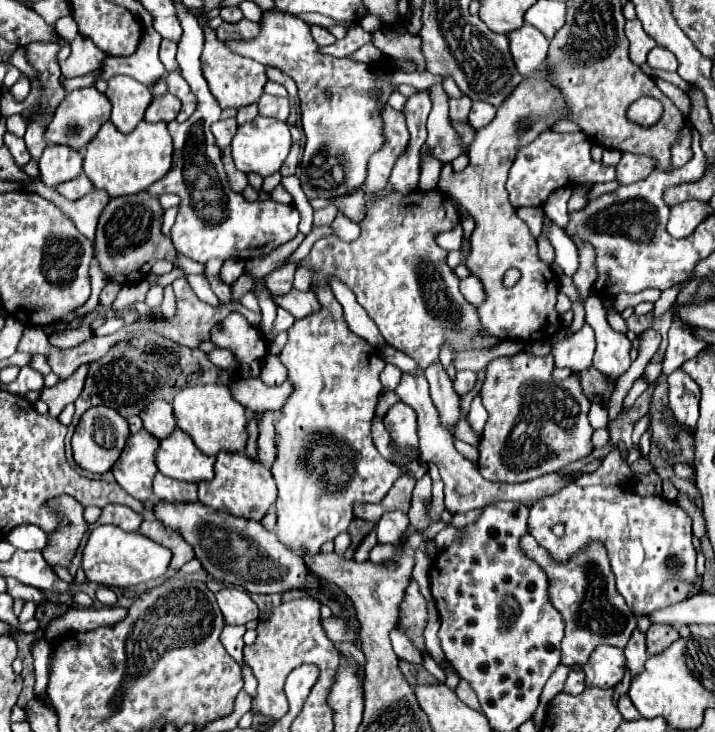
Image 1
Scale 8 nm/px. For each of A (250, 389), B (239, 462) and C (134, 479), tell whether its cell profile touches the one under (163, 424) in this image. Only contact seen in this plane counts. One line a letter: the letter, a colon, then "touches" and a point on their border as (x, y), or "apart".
A: apart
B: apart
C: touches (150, 433)

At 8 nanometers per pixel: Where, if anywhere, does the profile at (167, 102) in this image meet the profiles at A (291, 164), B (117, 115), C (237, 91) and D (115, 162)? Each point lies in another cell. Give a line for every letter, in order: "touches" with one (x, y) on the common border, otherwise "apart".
A: apart
B: touches (147, 108)
C: apart
D: touches (156, 122)

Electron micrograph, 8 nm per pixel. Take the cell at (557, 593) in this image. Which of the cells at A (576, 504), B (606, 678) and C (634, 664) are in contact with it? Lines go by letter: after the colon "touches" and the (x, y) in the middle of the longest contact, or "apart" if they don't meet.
A: touches (581, 552)
B: touches (598, 647)
C: touches (629, 638)

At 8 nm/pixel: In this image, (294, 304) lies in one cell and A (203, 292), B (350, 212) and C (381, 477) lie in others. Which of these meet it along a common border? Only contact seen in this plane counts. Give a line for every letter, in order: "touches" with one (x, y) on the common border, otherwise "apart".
A: apart
B: apart
C: touches (315, 310)

